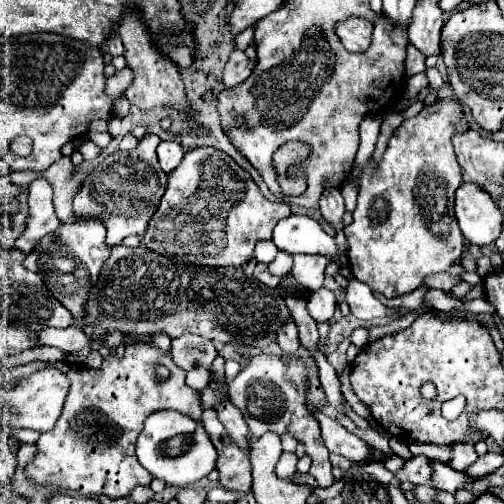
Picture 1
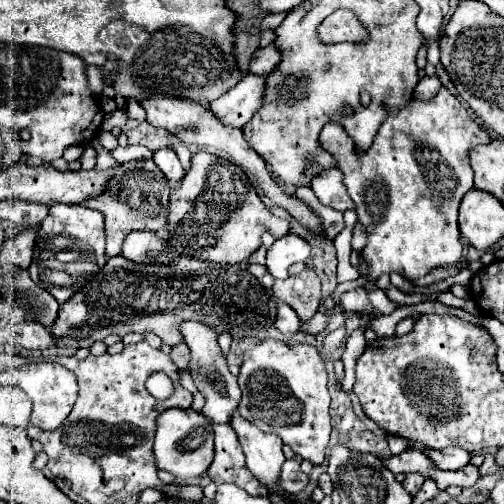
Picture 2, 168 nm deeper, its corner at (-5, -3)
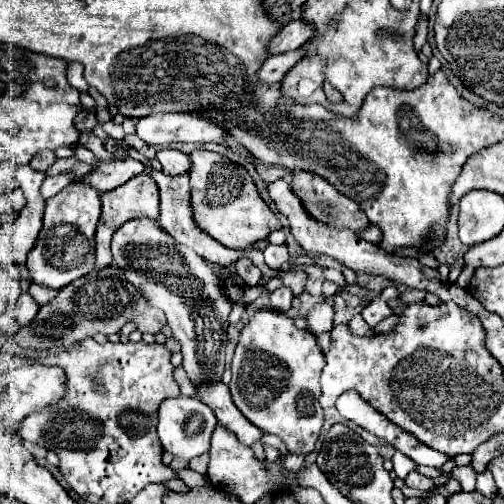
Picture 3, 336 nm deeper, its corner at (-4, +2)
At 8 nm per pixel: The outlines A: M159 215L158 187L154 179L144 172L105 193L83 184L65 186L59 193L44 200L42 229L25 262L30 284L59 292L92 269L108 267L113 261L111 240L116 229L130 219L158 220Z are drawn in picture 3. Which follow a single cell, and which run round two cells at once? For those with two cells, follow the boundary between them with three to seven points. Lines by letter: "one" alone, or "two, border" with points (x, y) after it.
A: two, border (100, 193), (101, 209), (94, 235), (95, 267)

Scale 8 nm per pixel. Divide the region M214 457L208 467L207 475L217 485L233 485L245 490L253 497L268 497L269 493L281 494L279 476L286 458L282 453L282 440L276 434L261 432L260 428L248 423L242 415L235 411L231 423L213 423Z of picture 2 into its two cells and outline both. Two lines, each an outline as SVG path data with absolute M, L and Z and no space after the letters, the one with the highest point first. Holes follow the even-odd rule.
M235 411L229 426L236 431L245 454L246 467L271 493L281 494L279 476L286 458L282 453L282 440L276 434L261 432Z
M213 423L214 457L207 475L217 485L233 485L253 497L268 497L270 491L246 467L245 454L236 431L229 424Z

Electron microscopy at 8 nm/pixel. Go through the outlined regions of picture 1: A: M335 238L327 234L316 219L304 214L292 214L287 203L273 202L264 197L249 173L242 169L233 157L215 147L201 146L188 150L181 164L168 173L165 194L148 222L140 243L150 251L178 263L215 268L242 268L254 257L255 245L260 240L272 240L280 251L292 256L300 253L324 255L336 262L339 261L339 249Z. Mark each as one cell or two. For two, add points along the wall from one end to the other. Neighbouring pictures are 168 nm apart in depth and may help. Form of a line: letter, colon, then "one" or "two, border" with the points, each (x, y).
A: two, border (291, 214), (284, 216), (273, 227), (272, 239)

